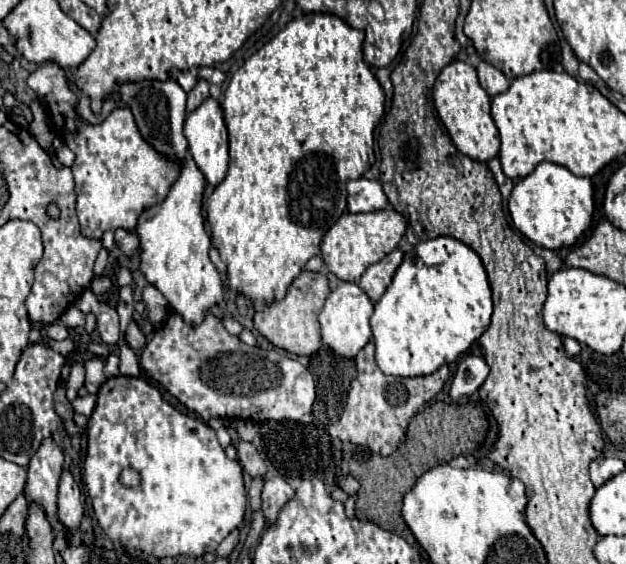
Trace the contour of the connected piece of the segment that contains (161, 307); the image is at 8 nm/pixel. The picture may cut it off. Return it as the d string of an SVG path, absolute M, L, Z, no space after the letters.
M147 284L145 290L143 290L143 302L147 304L151 324L153 324L155 328L159 328L159 326L165 322L167 314L169 314L169 304L167 304L165 296L163 296L155 286Z

